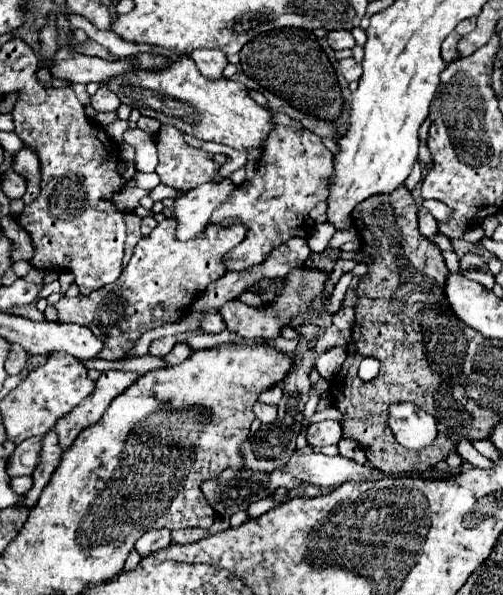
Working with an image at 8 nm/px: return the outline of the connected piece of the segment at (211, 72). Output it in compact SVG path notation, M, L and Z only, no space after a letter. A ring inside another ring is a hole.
M199 49L193 51L191 57L195 59L201 75L207 79L219 79L227 65L227 57L223 55L223 51L215 51L215 49Z

